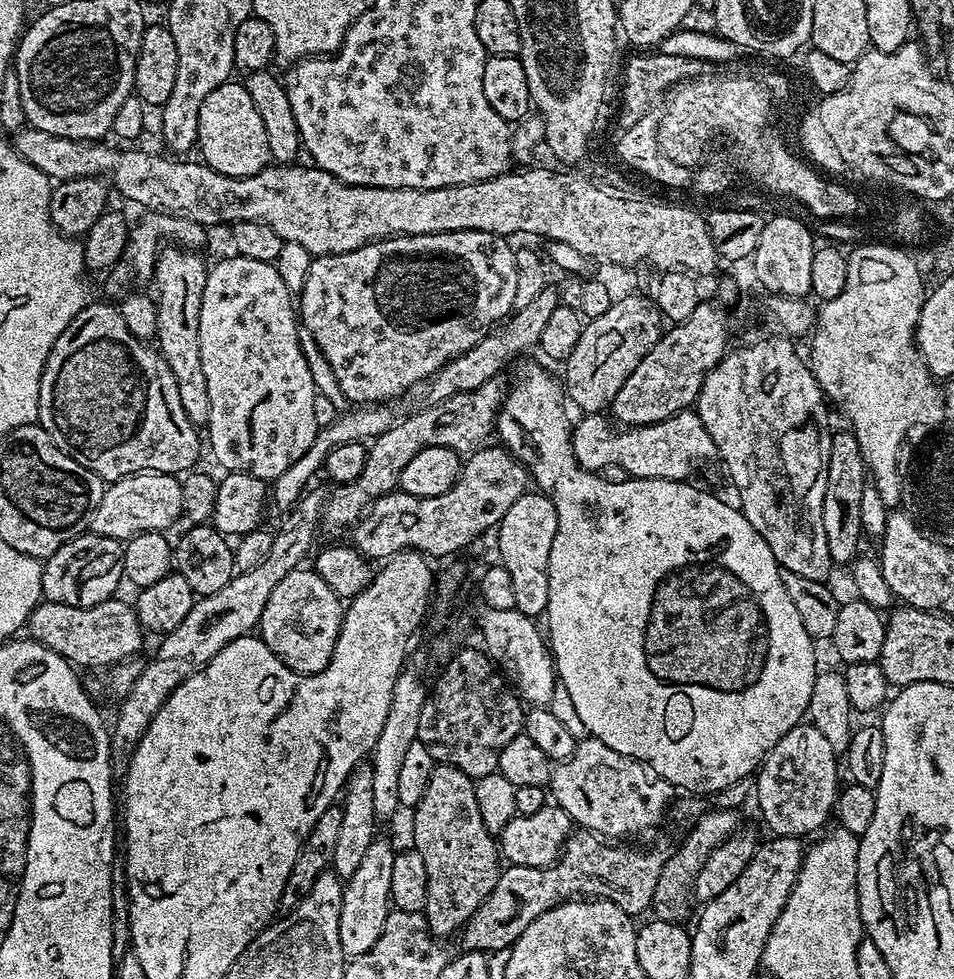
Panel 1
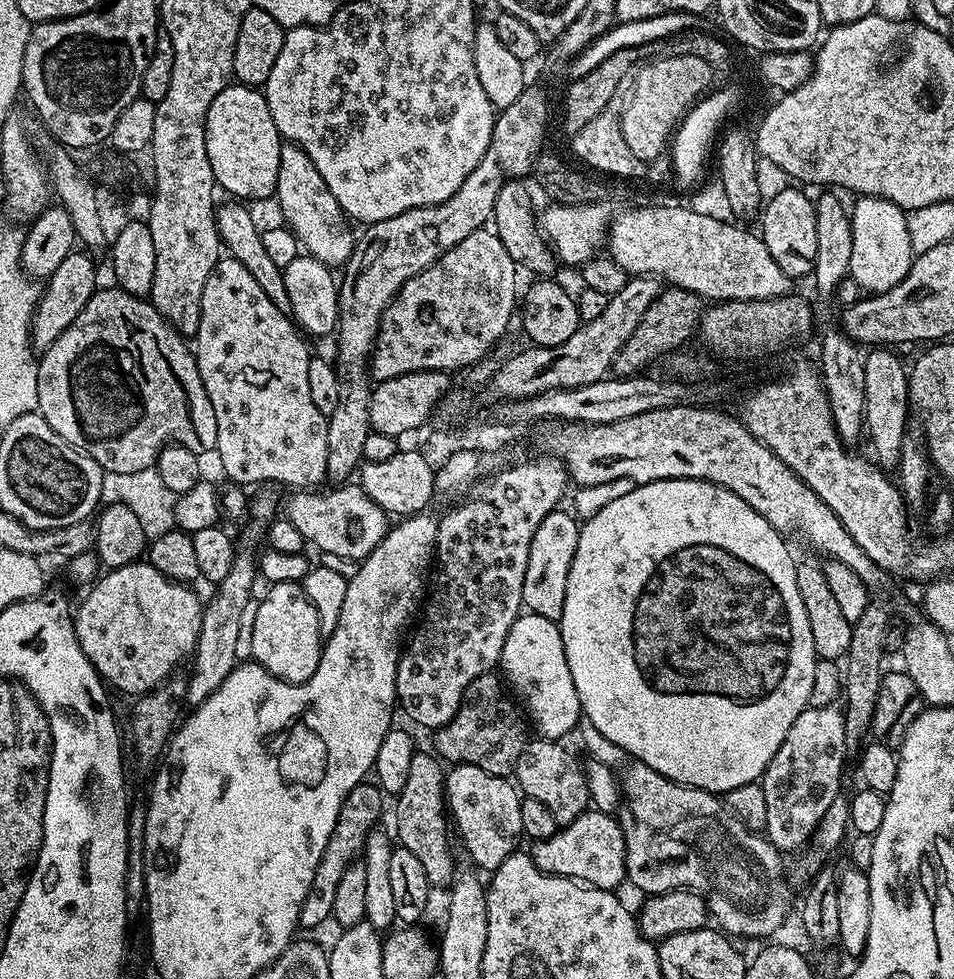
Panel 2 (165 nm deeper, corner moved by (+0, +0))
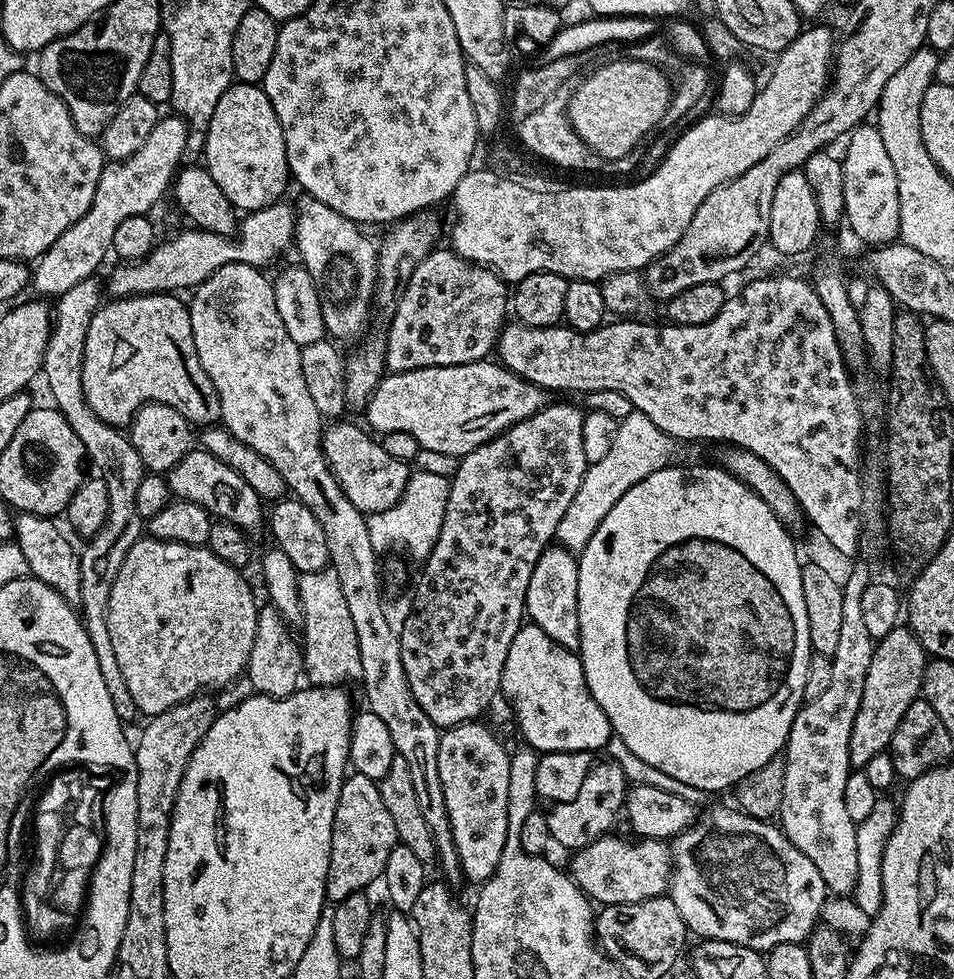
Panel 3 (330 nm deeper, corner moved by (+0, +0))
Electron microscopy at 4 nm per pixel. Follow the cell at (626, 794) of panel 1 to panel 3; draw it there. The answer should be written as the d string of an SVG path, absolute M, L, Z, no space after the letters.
M735 806L708 808L696 821L670 841L672 878L670 895L689 933L705 940L725 940L767 953L779 944L804 944L817 928L829 890L814 862L786 838L775 823L747 816Z

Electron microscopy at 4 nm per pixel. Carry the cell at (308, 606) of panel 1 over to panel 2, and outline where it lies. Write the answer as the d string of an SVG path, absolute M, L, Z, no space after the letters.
M282 582L271 585L267 589L269 592L260 600L260 605L255 608L250 616L250 632L252 637L247 637L246 644L252 647L251 659L263 666L267 672L274 674L274 678L285 680L291 684L304 684L318 670L318 662L322 651L322 633L319 624L318 610L315 609L314 602L310 600L299 583L291 584Z

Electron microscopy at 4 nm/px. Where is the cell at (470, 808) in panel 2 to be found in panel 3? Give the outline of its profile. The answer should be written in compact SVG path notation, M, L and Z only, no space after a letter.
M467 722L465 724L454 725L447 729L440 737L438 746L438 774L442 778L442 794L446 794L446 814L450 814L450 830L454 834L454 846L458 846L458 858L460 859L460 871L463 879L483 882L491 878L496 872L498 858L502 858L502 846L506 846L507 834L507 795L509 793L509 773L511 755L509 749L504 749L504 744L481 722Z

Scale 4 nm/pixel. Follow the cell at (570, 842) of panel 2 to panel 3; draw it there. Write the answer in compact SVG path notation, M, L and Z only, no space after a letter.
M617 834L600 836L585 848L571 853L570 875L589 900L597 905L633 904L646 898L663 896L669 891L672 878L672 854L662 840L631 838L623 840Z

